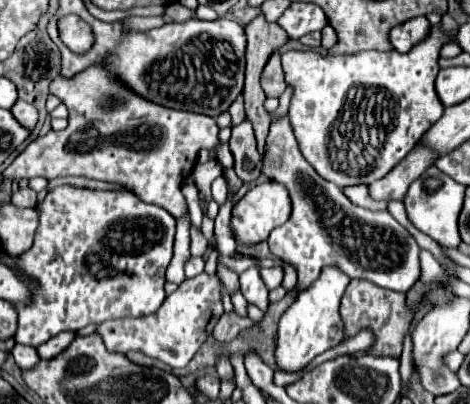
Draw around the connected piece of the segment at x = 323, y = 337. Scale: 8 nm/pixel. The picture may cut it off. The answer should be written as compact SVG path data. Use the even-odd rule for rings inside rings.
M327 268L321 272L317 282L299 294L299 298L287 308L277 326L277 344L275 344L275 362L281 372L301 372L309 362L323 354L325 350L337 346L343 340L343 320L339 316L339 302L347 288L349 280L341 270Z

